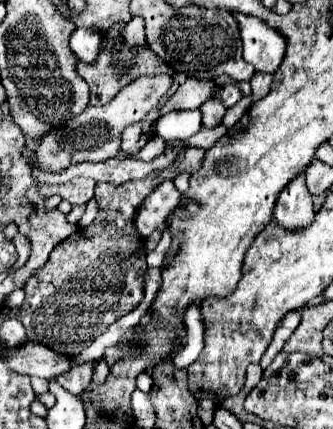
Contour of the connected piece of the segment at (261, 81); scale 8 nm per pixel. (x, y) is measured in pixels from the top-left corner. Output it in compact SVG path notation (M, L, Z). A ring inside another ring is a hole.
M254 73L254 77L250 79L250 85L252 85L252 95L254 99L262 99L268 91L270 91L270 85L272 85L272 75L266 75L266 73Z

